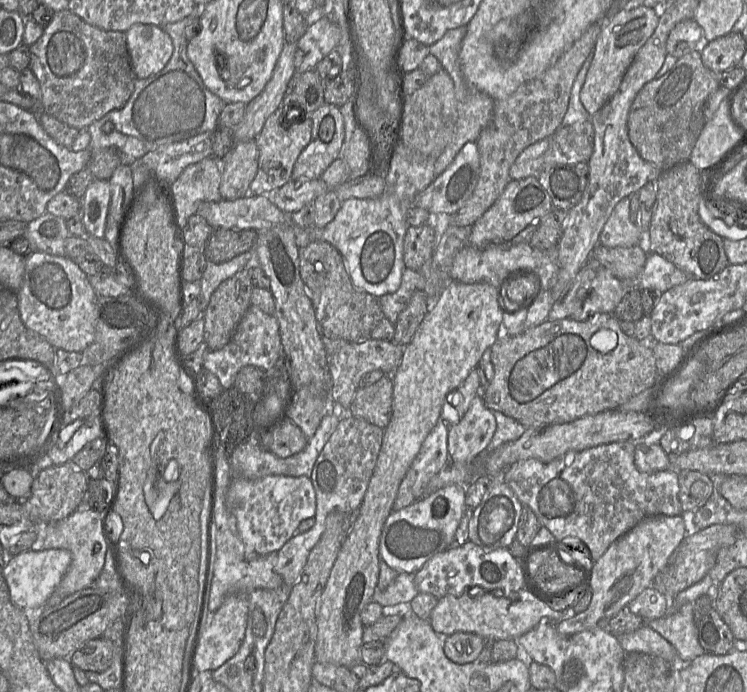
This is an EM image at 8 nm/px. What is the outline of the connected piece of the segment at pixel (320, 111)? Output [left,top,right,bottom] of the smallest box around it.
[291,103,345,179]

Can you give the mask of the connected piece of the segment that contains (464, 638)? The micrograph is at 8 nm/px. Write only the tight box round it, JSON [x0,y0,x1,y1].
[443,632,488,664]

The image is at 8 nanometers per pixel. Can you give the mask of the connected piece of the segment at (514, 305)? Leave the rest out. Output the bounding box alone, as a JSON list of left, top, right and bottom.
[498,269,541,312]

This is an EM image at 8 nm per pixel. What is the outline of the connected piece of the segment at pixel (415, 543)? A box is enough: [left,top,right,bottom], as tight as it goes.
[379,485,467,573]

